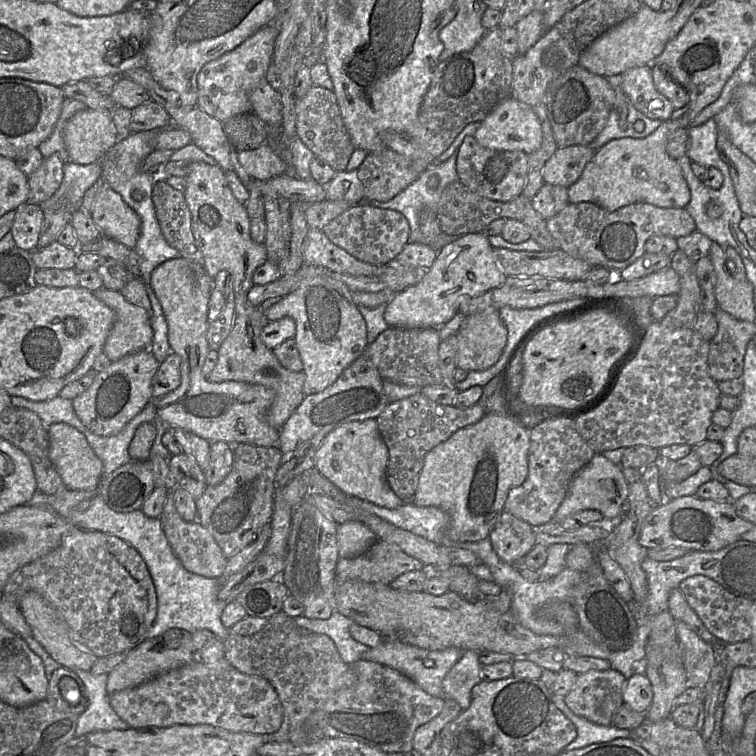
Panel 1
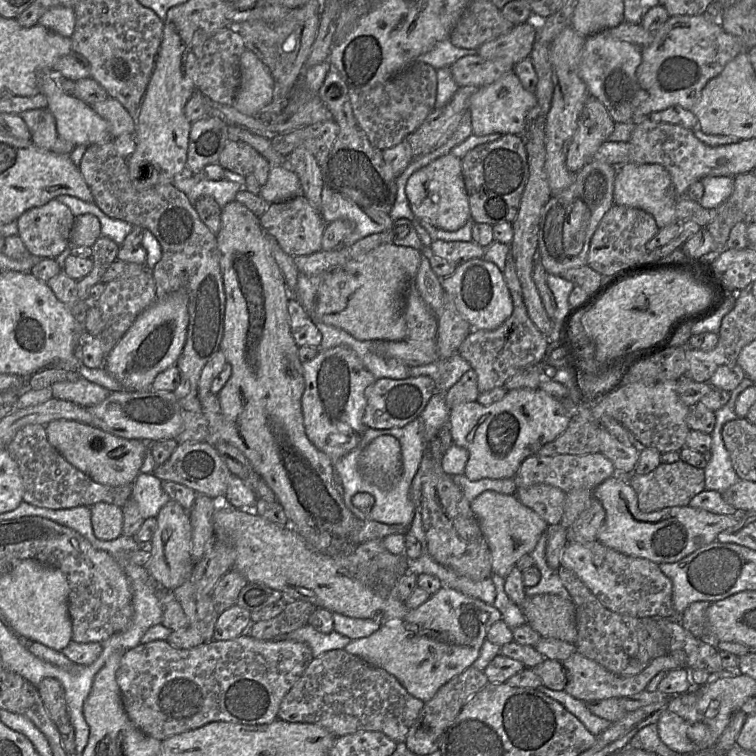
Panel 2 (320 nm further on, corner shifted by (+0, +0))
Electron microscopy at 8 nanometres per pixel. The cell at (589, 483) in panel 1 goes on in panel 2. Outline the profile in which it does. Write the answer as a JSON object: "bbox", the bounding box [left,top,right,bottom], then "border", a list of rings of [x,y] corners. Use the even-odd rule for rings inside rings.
{"bbox":[592,476,739,564],"border":[[[614,476],[595,487],[592,495],[601,502],[606,512],[605,522],[598,531],[597,540],[620,553],[644,558],[657,564],[681,560],[715,541],[720,532],[739,521],[739,515],[716,514],[689,505],[644,513],[638,507],[638,497],[632,486]]]}

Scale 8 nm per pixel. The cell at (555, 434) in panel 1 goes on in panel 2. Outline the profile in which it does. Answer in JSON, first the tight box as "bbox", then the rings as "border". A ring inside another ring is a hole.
{"bbox":[513,452,615,493],"border":[[[598,452],[585,455],[559,454],[555,456],[533,454],[523,460],[513,478],[517,489],[535,484],[548,484],[568,493],[577,489],[593,490],[604,480],[614,475],[615,468],[613,463],[602,453]]]}

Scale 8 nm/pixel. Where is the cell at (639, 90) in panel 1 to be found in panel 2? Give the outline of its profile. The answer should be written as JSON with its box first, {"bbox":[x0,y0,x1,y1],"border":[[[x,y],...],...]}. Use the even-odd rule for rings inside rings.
{"bbox":[578,30,645,123],"border":[[[607,30],[585,37],[578,62],[578,74],[590,96],[597,98],[608,110],[615,123],[636,122],[634,112],[645,99],[637,80],[636,70],[642,62],[642,48],[613,38]]]}

